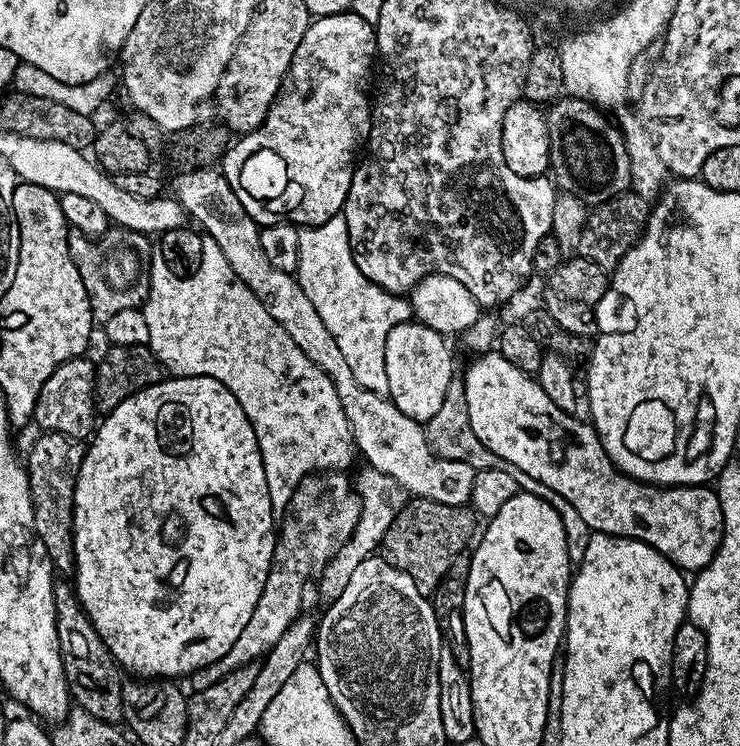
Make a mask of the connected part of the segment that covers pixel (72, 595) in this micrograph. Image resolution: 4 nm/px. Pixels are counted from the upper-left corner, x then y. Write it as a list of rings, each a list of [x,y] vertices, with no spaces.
[[[67,579],[56,580],[54,586],[54,610],[56,611],[56,629],[60,653],[64,663],[64,673],[68,683],[68,695],[74,701],[75,707],[86,710],[94,718],[107,724],[119,725],[124,719],[122,706],[122,669],[110,650],[102,642],[102,638],[94,630],[88,615],[80,605],[76,589]]]

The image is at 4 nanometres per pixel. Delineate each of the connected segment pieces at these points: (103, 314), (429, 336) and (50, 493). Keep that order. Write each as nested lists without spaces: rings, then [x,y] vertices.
[[[119,226],[109,227],[98,237],[84,236],[82,230],[69,227],[68,249],[70,258],[86,286],[93,321],[114,318],[121,310],[140,308],[148,296],[148,279],[152,273],[154,244],[147,235]]]
[[[419,322],[399,324],[390,330],[386,338],[386,379],[390,382],[388,396],[392,404],[406,414],[406,418],[426,422],[438,414],[454,378],[452,352],[448,344],[449,341],[440,333]]]
[[[61,432],[39,433],[40,437],[32,444],[26,456],[28,485],[34,506],[34,530],[50,554],[53,569],[60,574],[72,574],[76,571],[74,558],[74,538],[72,537],[72,515],[74,514],[74,490],[78,470],[82,466],[85,445],[72,436]]]

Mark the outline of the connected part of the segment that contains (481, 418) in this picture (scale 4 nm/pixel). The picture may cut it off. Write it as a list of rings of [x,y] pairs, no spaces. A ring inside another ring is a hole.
[[[489,350],[477,355],[473,360],[476,361],[465,370],[464,376],[462,375],[462,383],[464,393],[466,394],[466,410],[470,414],[470,430],[474,430],[478,442],[482,442],[482,446],[486,446],[486,450],[498,454],[498,458],[505,460],[516,472],[521,472],[538,482],[542,482],[548,487],[549,493],[555,494],[557,492],[557,497],[560,500],[570,502],[570,506],[574,506],[574,510],[578,510],[578,514],[582,514],[582,519],[586,521],[586,526],[592,532],[605,532],[608,536],[628,536],[631,540],[641,540],[644,544],[649,544],[654,550],[661,552],[670,563],[675,564],[677,568],[688,574],[700,572],[712,561],[724,537],[724,515],[722,514],[722,506],[720,505],[719,491],[712,489],[711,492],[711,487],[703,484],[657,486],[654,484],[645,484],[642,480],[635,480],[633,476],[627,476],[625,472],[617,469],[611,458],[606,454],[606,450],[600,441],[600,435],[597,434],[591,423],[584,421],[583,424],[582,421],[575,420],[577,417],[573,413],[564,412],[558,406],[554,406],[554,402],[550,402],[546,390],[542,390],[539,379],[533,378],[527,372],[523,372],[518,366],[506,362],[506,358],[502,358],[499,351],[496,350]]]

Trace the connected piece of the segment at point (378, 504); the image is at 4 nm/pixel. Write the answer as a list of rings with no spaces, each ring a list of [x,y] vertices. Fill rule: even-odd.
[[[367,466],[361,468],[361,472],[354,476],[354,491],[360,497],[360,517],[352,535],[347,537],[344,543],[336,549],[335,556],[328,561],[319,577],[320,599],[324,602],[337,600],[342,594],[342,590],[346,590],[346,582],[350,582],[350,574],[354,574],[354,570],[358,570],[358,562],[373,555],[383,545],[384,535],[390,522],[394,522],[394,518],[404,509],[406,503],[404,488],[398,486],[398,482],[394,482],[394,478]]]

